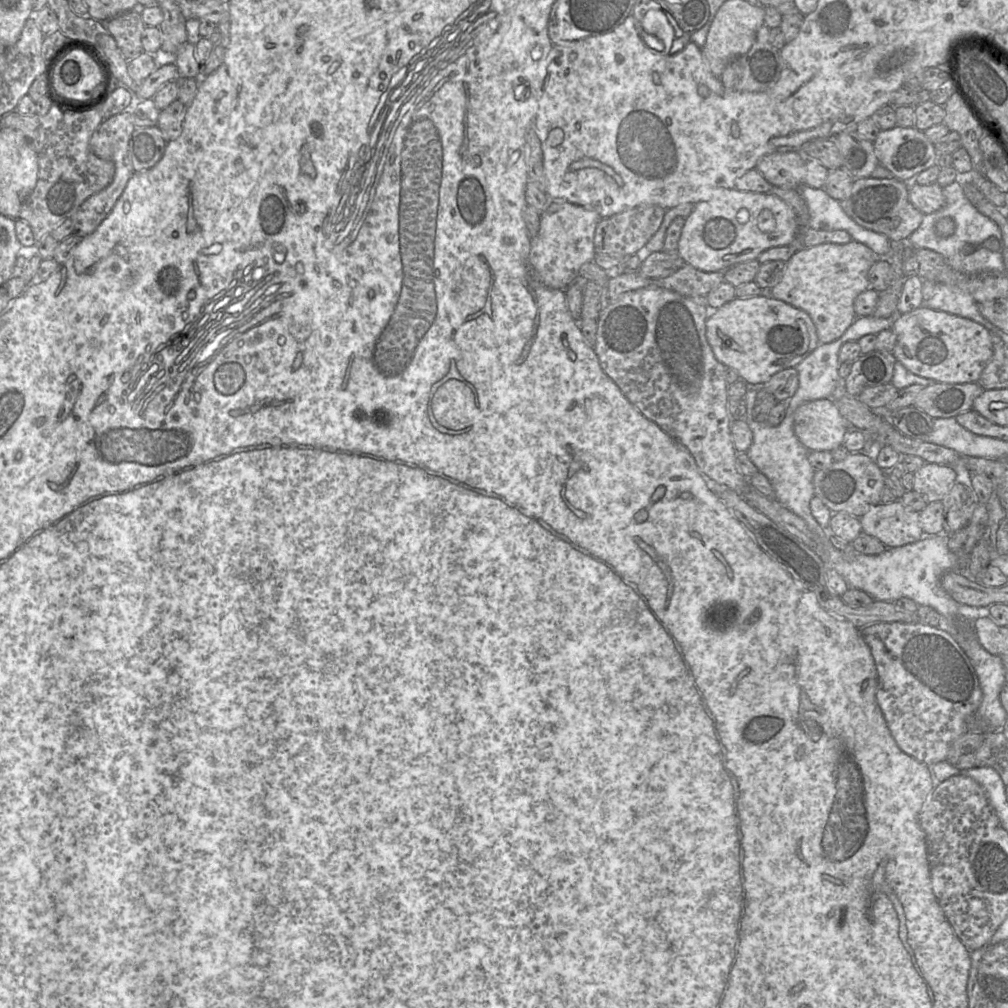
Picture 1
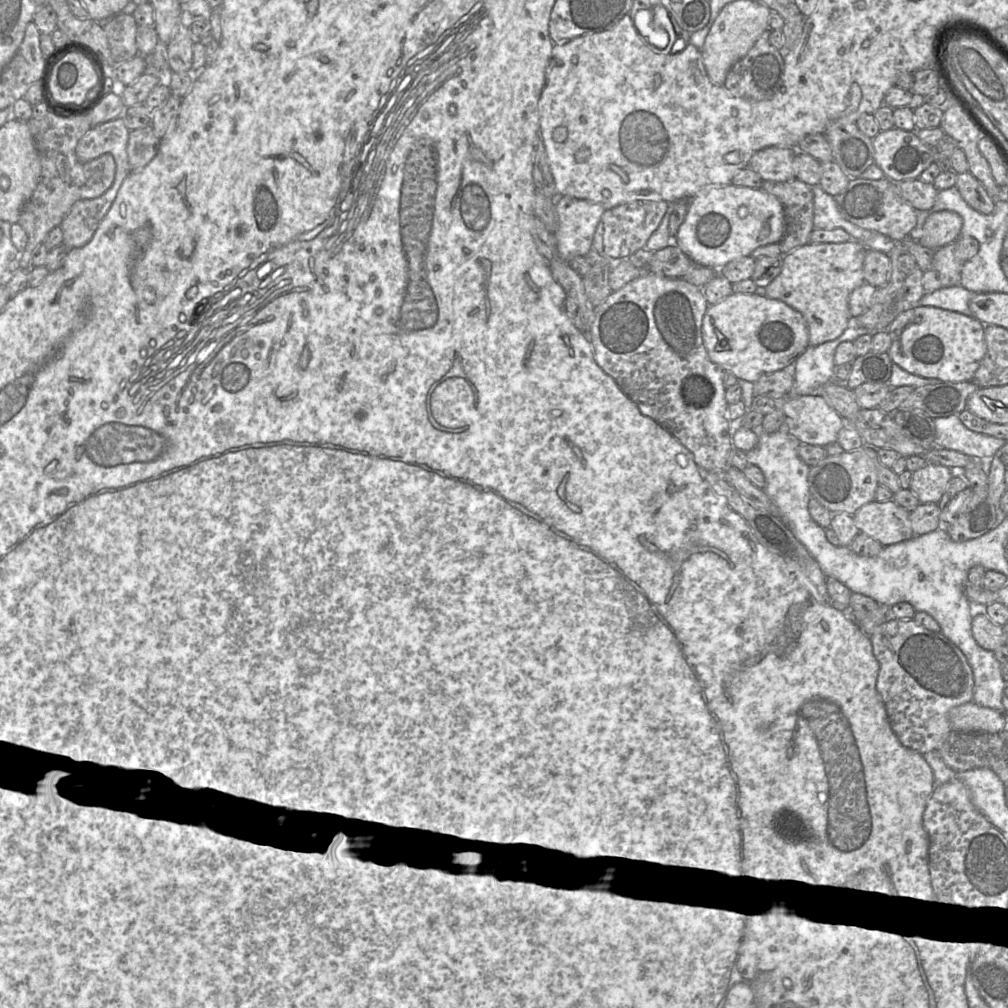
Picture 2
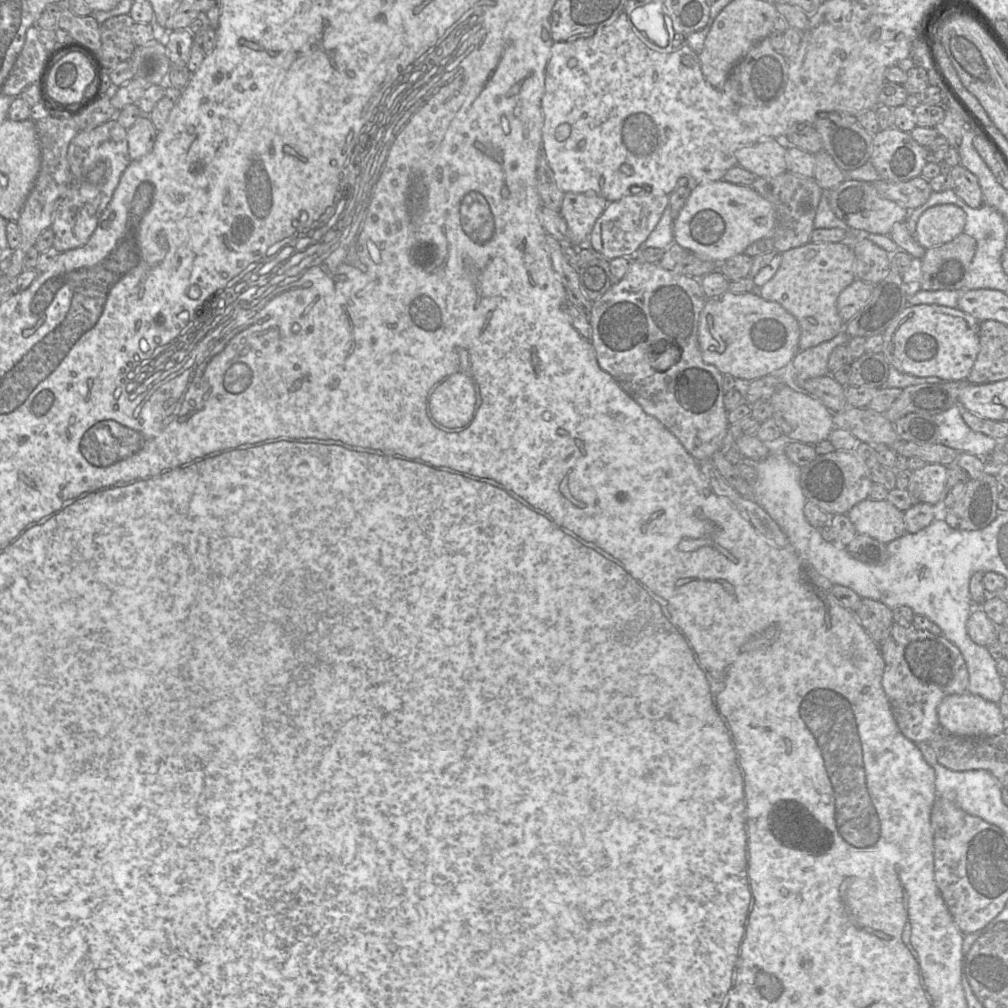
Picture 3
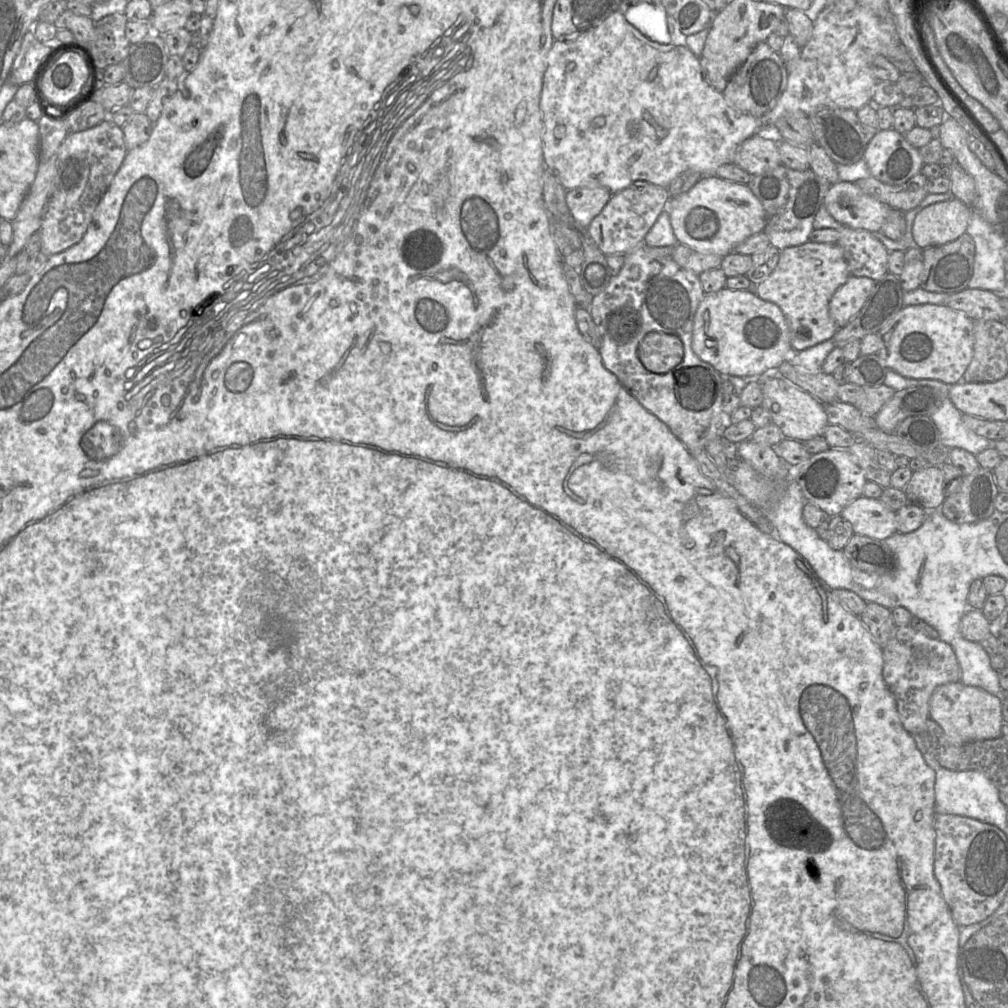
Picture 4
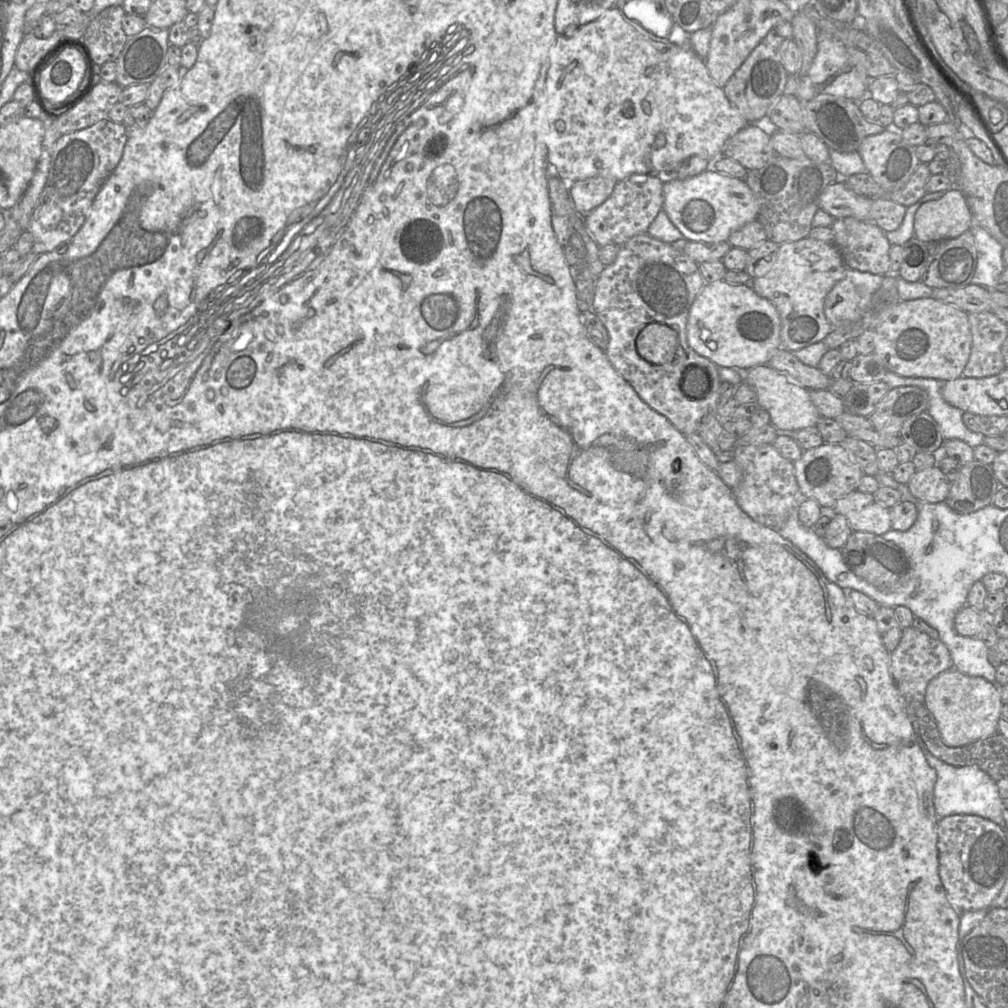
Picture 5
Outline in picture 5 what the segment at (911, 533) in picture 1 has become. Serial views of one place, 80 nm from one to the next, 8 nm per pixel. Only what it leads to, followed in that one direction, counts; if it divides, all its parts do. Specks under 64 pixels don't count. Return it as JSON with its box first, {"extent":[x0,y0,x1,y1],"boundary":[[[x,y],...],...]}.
{"extent":[832,489,892,536],"boundary":[[[858,489],[841,497],[832,512],[845,516],[853,531],[863,531],[879,536],[892,529],[890,509],[871,493]]]}

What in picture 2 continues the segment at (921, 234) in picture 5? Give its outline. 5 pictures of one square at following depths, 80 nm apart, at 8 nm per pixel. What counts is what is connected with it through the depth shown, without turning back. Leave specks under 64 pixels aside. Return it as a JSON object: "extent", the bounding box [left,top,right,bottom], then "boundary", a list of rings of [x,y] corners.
{"extent":[918,211,962,249],"boundary":[[[954,211],[934,212],[926,219],[918,242],[924,247],[938,249],[955,241],[961,233],[962,225],[962,217]]]}

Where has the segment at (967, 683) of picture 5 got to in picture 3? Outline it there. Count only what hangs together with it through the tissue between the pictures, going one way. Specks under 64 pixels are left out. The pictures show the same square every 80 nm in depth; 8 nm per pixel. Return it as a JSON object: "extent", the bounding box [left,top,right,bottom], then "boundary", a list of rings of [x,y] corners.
{"extent":[937,692,1007,736],"boundary":[[[969,692],[946,696],[937,715],[942,729],[956,736],[996,736],[1007,725],[998,704]]]}

